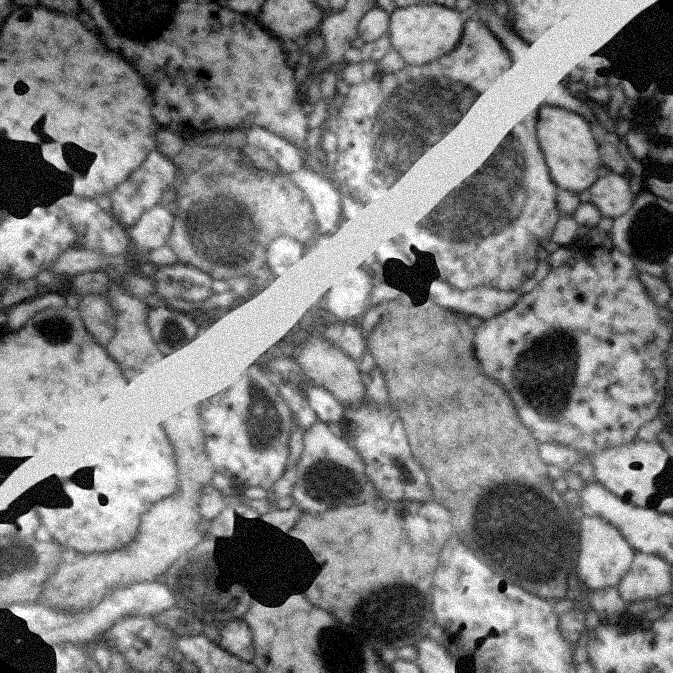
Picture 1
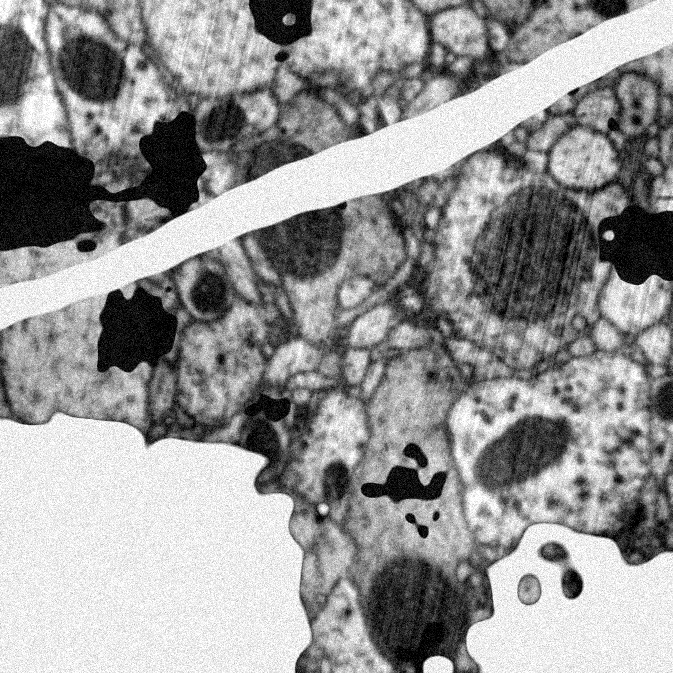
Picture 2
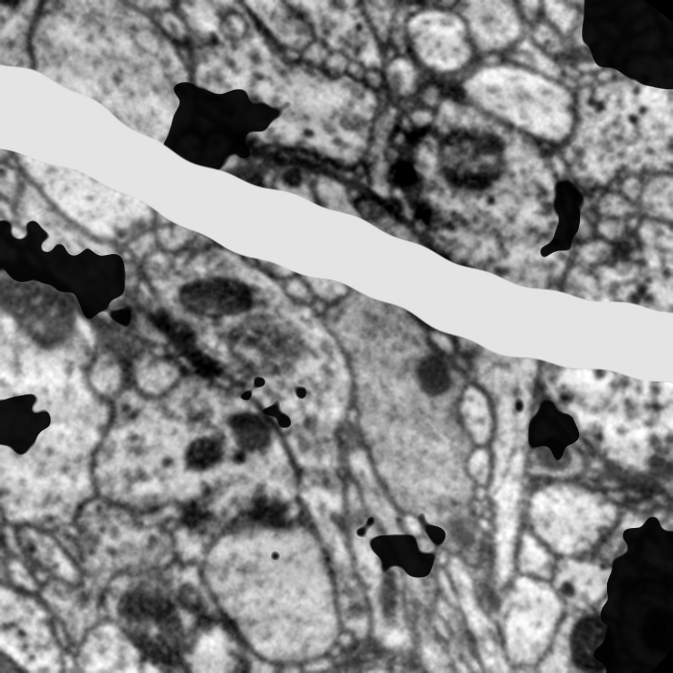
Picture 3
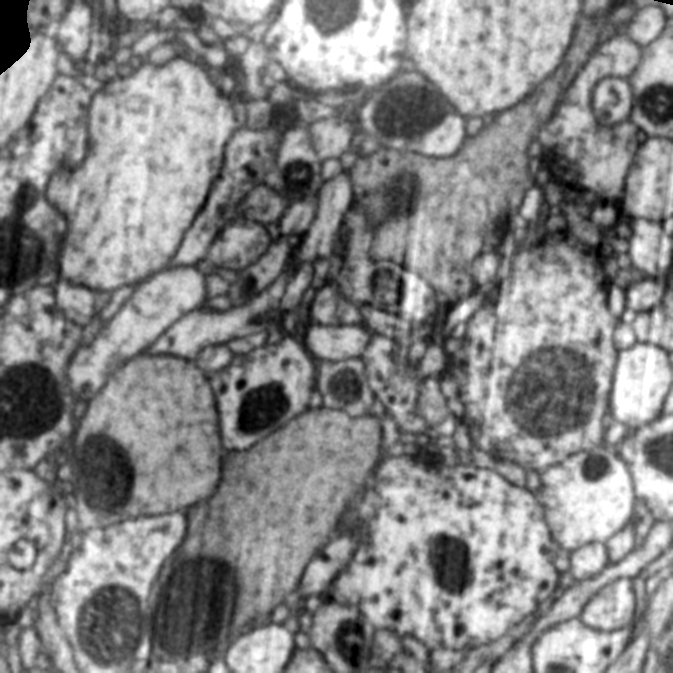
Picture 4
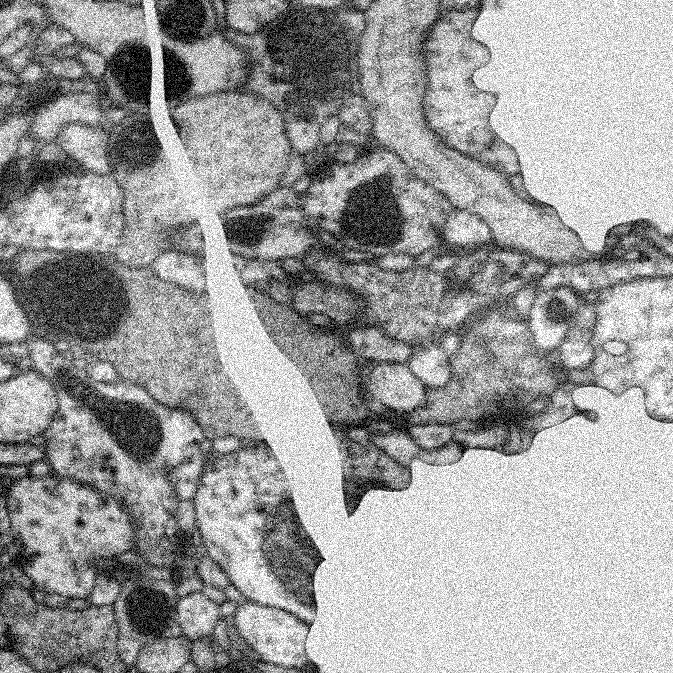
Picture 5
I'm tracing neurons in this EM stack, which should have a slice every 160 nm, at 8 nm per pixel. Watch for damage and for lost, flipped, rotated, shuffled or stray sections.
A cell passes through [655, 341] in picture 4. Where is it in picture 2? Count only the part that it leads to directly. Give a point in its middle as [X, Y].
[555, 125]

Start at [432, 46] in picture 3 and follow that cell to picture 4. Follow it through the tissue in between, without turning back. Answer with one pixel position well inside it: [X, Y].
[642, 378]

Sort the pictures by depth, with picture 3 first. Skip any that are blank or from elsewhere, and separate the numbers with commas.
3, 5, 1, 2, 4

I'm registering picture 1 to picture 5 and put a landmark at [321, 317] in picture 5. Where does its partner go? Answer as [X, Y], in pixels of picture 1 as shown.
[366, 380]

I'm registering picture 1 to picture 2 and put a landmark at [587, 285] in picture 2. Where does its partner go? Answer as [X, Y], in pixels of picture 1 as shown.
[529, 175]

